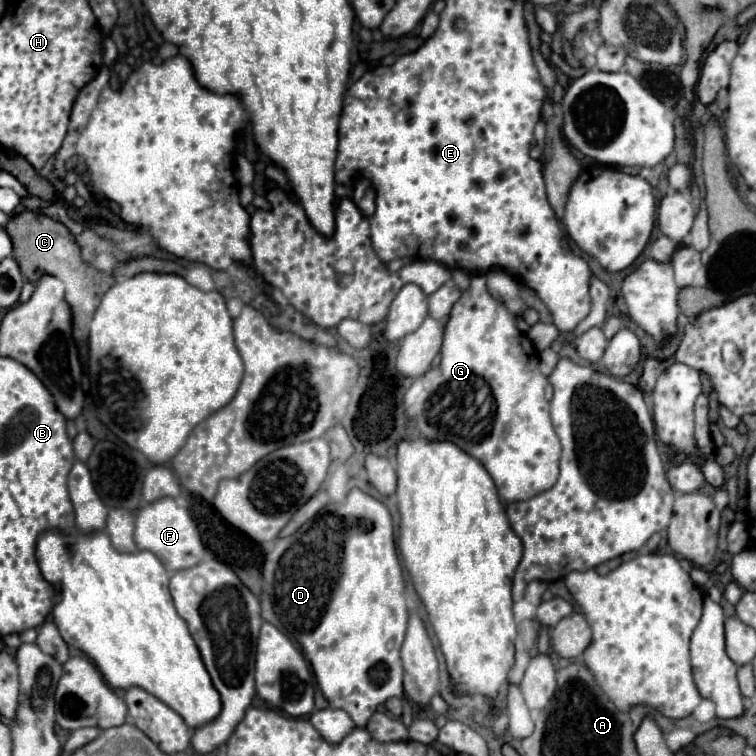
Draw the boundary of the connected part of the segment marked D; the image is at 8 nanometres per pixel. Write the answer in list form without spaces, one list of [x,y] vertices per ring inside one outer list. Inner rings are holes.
[[[354,488],[354,490],[350,490],[348,498],[342,504],[328,504],[324,510],[320,510],[316,514],[316,518],[308,520],[300,530],[296,530],[296,534],[286,536],[286,538],[276,538],[272,552],[266,556],[266,562],[264,562],[264,592],[270,596],[270,600],[274,604],[274,612],[280,618],[280,622],[282,622],[284,630],[288,632],[288,636],[302,646],[302,652],[304,652],[304,656],[308,658],[308,662],[310,662],[310,666],[314,670],[316,682],[318,682],[324,698],[330,702],[332,708],[346,710],[350,714],[350,718],[354,720],[354,724],[362,728],[362,726],[368,724],[370,716],[376,712],[376,708],[380,704],[384,704],[392,696],[402,698],[400,648],[402,648],[406,626],[408,626],[408,608],[406,608],[406,600],[404,600],[402,566],[400,566],[396,544],[394,544],[392,516],[390,516],[388,508],[382,502],[378,502],[370,494],[362,492],[360,488]]]

